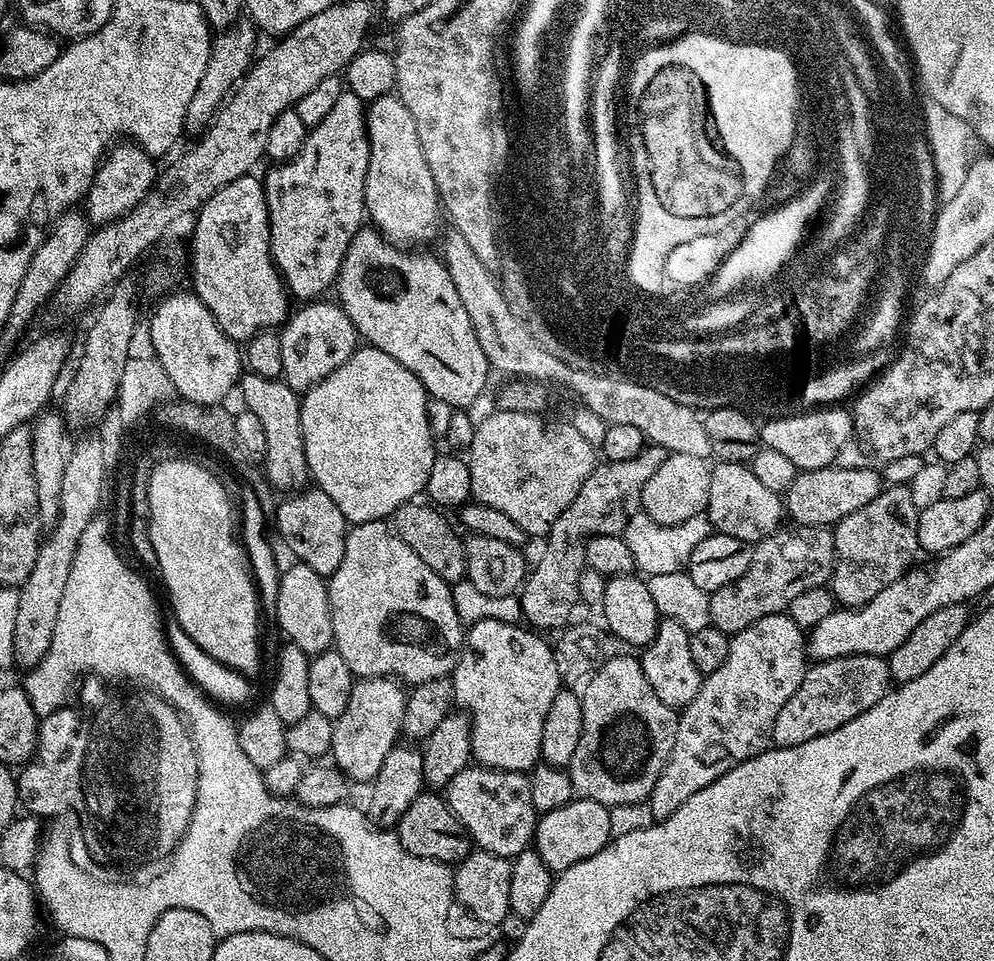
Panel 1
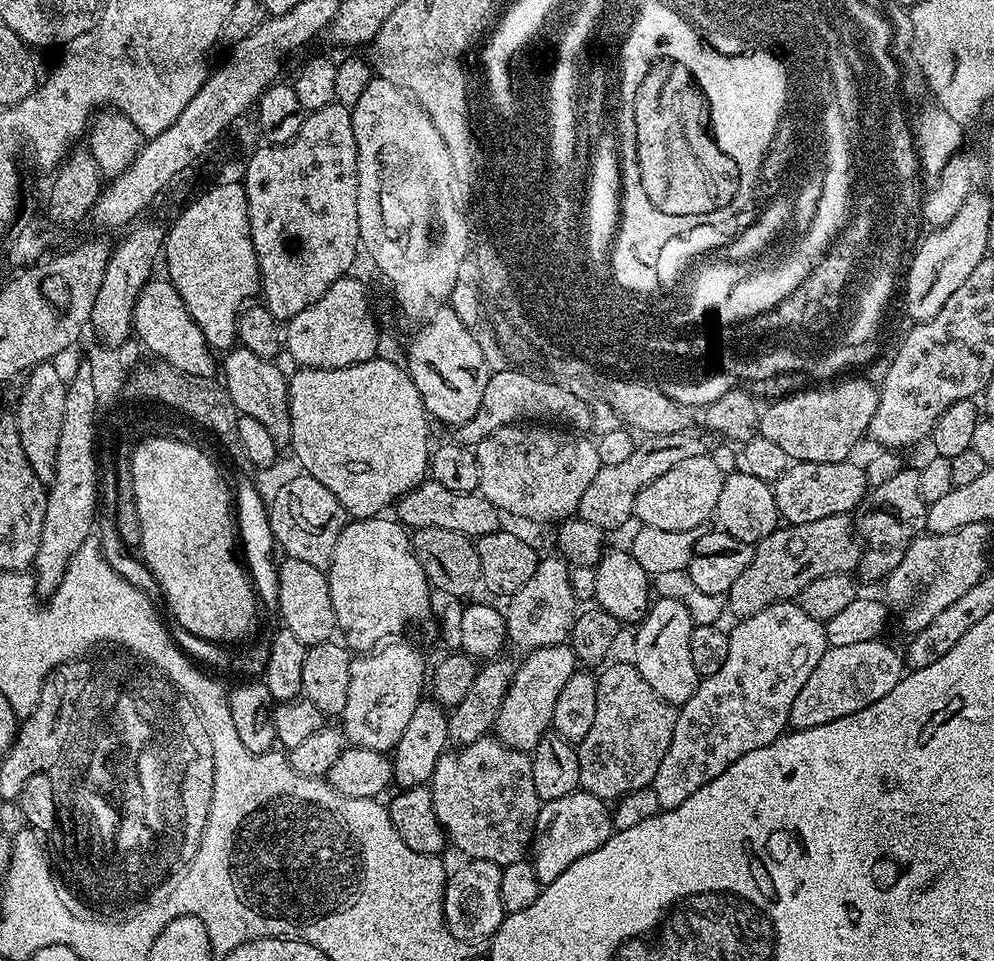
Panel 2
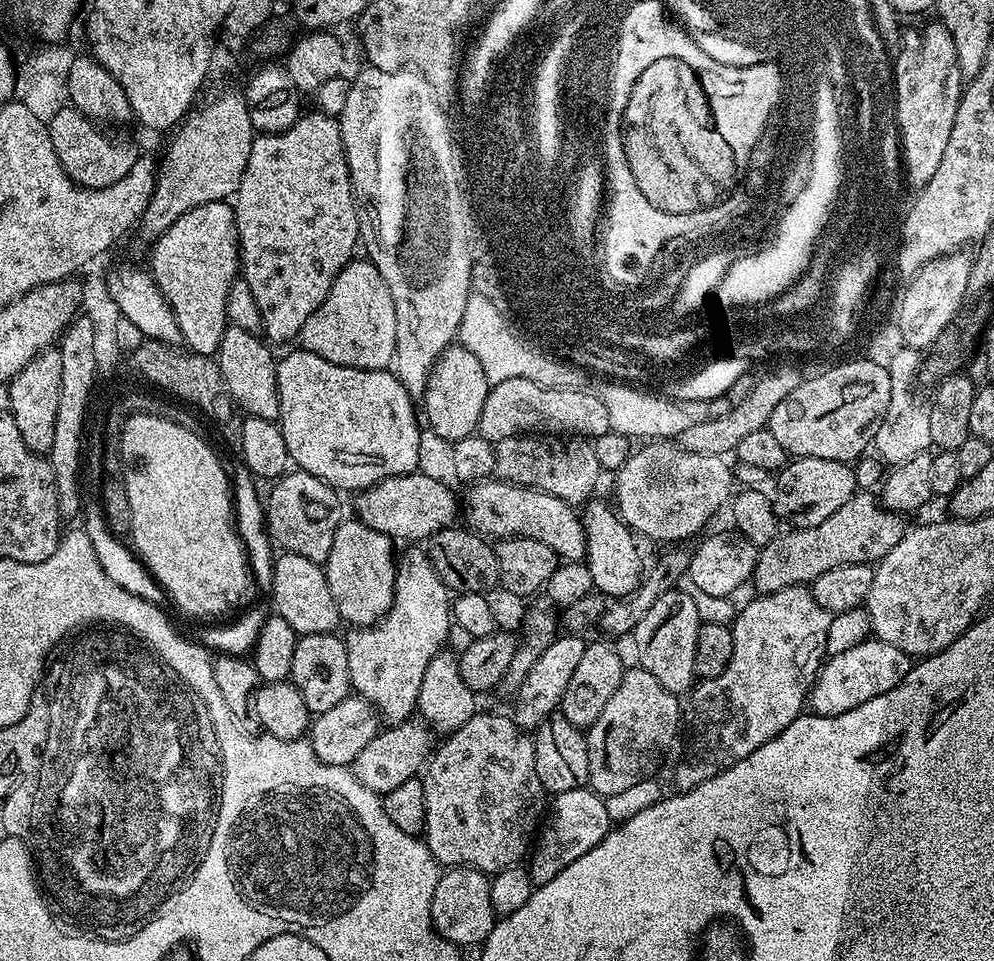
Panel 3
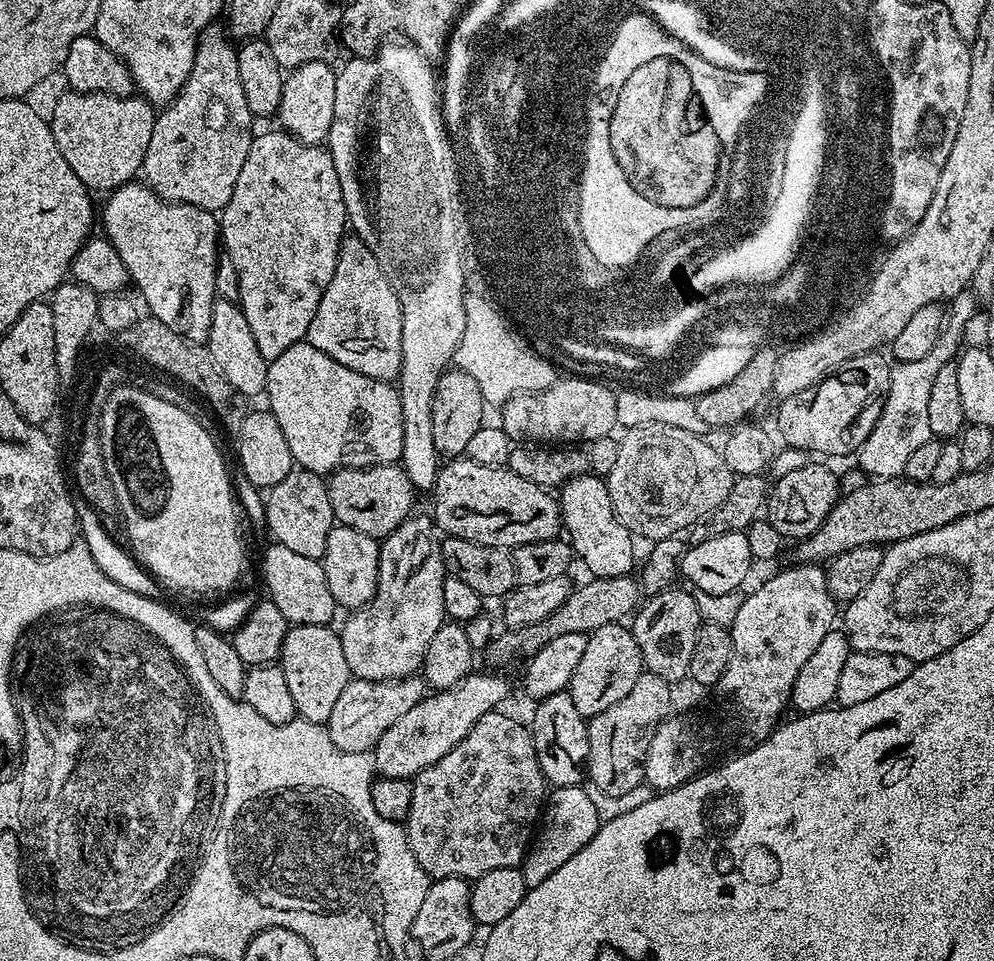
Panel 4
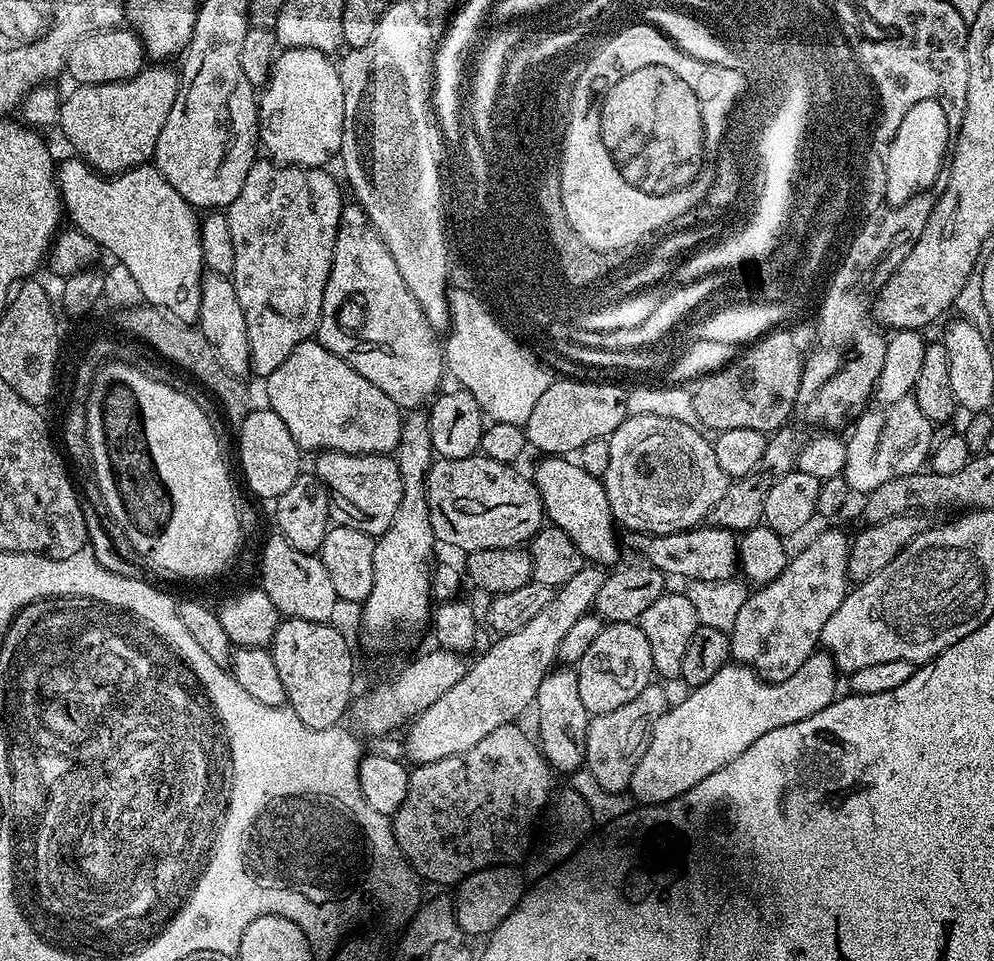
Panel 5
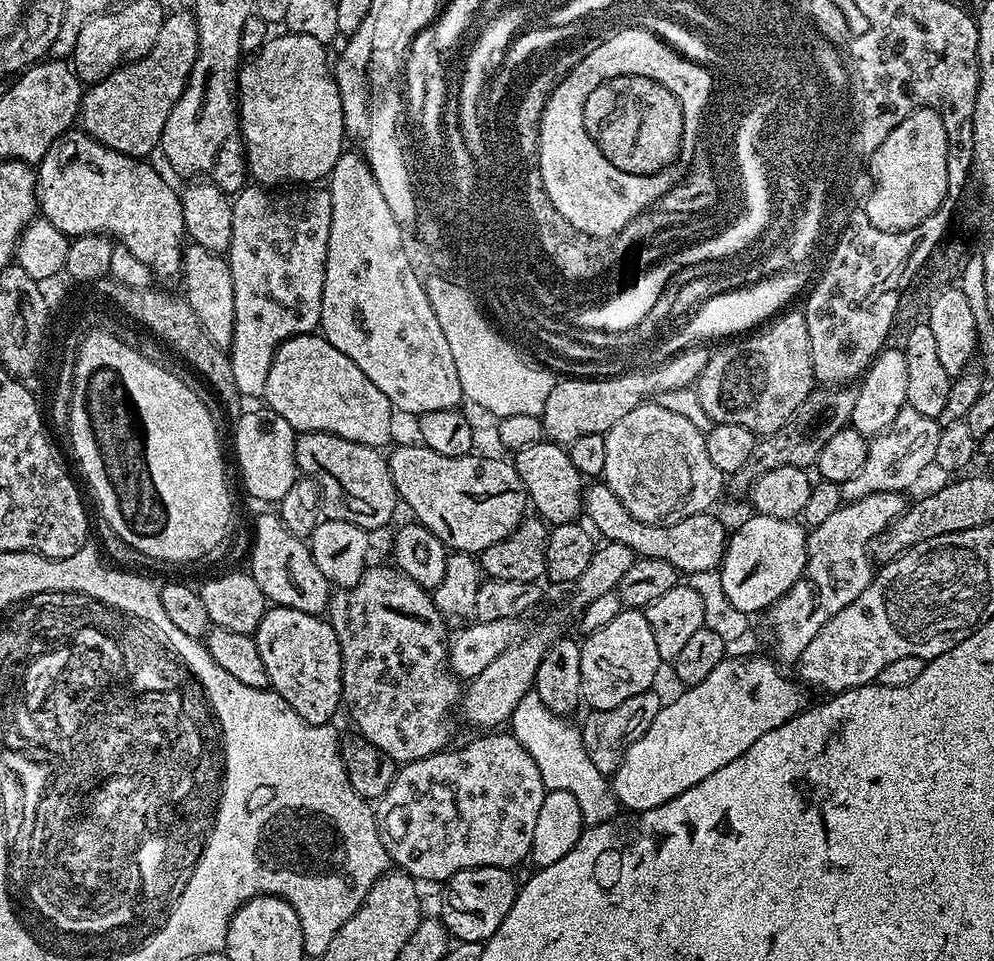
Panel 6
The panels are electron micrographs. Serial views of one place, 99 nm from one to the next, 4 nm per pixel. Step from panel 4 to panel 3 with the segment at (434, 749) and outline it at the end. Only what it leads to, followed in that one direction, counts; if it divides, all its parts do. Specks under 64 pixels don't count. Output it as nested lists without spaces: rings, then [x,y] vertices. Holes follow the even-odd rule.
[[[409,718],[400,724],[393,724],[377,732],[376,737],[358,754],[356,761],[350,765],[353,774],[371,792],[383,794],[402,786],[402,782],[413,779],[425,767],[433,751],[434,733],[423,720]]]

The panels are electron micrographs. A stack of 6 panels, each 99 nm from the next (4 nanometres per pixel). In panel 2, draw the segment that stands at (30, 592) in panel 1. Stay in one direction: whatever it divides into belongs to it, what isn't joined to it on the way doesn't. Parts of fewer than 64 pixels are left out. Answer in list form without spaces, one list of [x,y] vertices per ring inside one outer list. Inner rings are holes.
[[[80,366],[76,377],[67,381],[66,415],[62,417],[62,434],[58,438],[58,466],[54,482],[47,485],[46,518],[42,518],[42,538],[34,565],[34,583],[41,597],[58,590],[78,546],[93,535],[98,524],[101,473],[98,471],[98,425],[96,411],[101,407],[94,394],[93,379],[87,366]]]

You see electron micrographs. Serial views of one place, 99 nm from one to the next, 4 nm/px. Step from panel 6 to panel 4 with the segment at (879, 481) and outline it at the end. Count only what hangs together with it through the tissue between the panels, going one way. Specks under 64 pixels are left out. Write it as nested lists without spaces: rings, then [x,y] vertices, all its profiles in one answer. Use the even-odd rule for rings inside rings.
[[[965,290],[957,294],[950,302],[950,319],[940,329],[936,344],[923,358],[914,362],[900,362],[893,367],[892,381],[888,396],[884,400],[884,409],[866,442],[858,453],[858,467],[872,478],[896,478],[903,473],[906,461],[914,455],[914,450],[922,442],[933,439],[930,430],[928,405],[930,389],[934,386],[934,377],[942,366],[953,363],[965,347],[964,339],[968,336],[968,323],[976,316],[977,297]]]

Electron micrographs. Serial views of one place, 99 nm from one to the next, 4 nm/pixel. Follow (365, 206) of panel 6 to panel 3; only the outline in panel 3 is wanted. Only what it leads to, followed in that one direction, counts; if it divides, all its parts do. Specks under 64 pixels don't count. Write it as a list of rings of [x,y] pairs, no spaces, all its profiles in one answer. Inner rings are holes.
[[[353,258],[334,278],[334,286],[330,286],[330,294],[326,294],[326,302],[306,318],[300,327],[298,344],[303,351],[318,354],[318,358],[326,358],[326,362],[334,362],[347,368],[365,368],[366,370],[384,370],[393,363],[396,355],[396,315],[394,314],[394,298],[390,298],[390,290],[378,274],[371,260]]]

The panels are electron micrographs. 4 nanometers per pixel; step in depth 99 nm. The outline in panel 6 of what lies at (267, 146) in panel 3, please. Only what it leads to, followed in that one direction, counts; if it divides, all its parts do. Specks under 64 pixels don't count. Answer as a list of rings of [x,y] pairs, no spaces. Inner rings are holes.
[[[245,186],[232,200],[234,234],[230,234],[226,259],[234,278],[234,338],[228,357],[234,370],[234,386],[238,386],[244,398],[263,397],[274,354],[282,342],[315,333],[322,314],[322,286],[330,242],[330,194],[327,187],[304,186],[299,190],[285,191],[288,192],[285,196],[271,196],[268,192],[271,191],[264,186]]]

